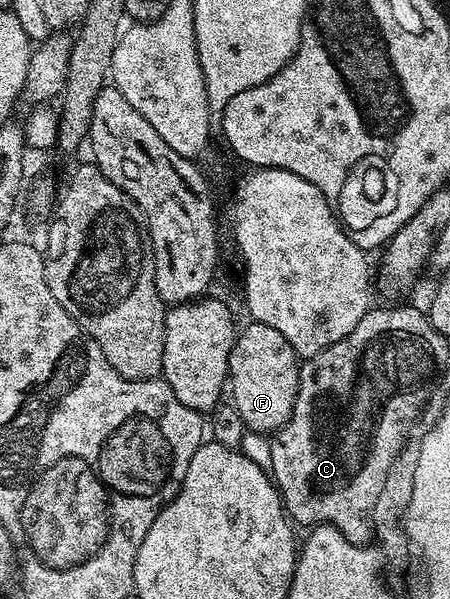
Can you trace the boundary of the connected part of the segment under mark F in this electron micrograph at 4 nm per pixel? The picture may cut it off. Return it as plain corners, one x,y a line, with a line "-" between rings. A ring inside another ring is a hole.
251,320
249,324
243,329
241,326
230,352
228,393
234,396
234,410
251,434
273,435
292,415
298,390
300,358
294,352
292,343
288,343
276,327
268,327
256,320

